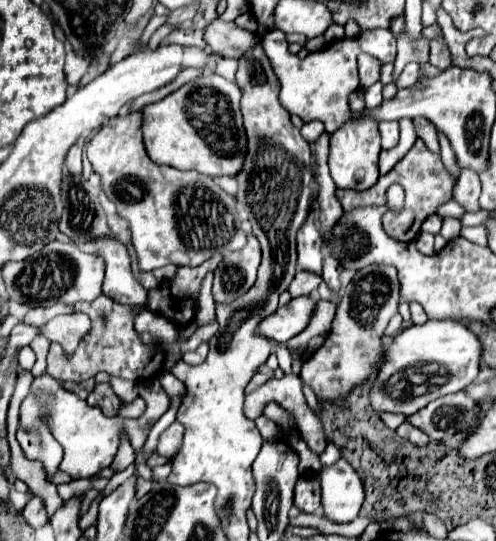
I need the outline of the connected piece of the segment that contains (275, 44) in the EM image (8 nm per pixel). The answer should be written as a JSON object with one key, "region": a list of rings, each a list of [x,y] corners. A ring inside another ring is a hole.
{"region":[[[268,30],[262,36],[262,48],[280,82],[280,104],[290,114],[300,116],[304,122],[324,122],[328,132],[334,132],[350,116],[348,94],[358,88],[358,54],[366,52],[382,62],[396,60],[396,36],[390,30],[376,30],[368,34],[362,32],[358,38],[342,38],[338,42],[330,42],[324,50],[310,52],[304,58],[288,52],[284,34],[280,34],[278,30]]]}

